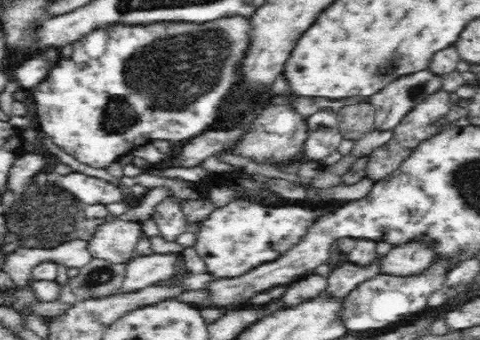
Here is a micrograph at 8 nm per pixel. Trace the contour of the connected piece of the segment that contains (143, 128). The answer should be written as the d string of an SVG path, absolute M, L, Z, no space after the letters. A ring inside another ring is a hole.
M225 18L201 26L115 26L113 30L95 30L89 38L73 44L75 52L71 60L63 60L37 88L31 89L39 130L47 134L55 146L93 168L107 168L117 162L117 158L151 140L181 142L199 136L215 122L221 98L225 98L229 86L237 82L237 63L242 60L229 56L244 57L245 34L249 34L249 22L245 18ZM125 106L129 120L135 122L125 124Z

